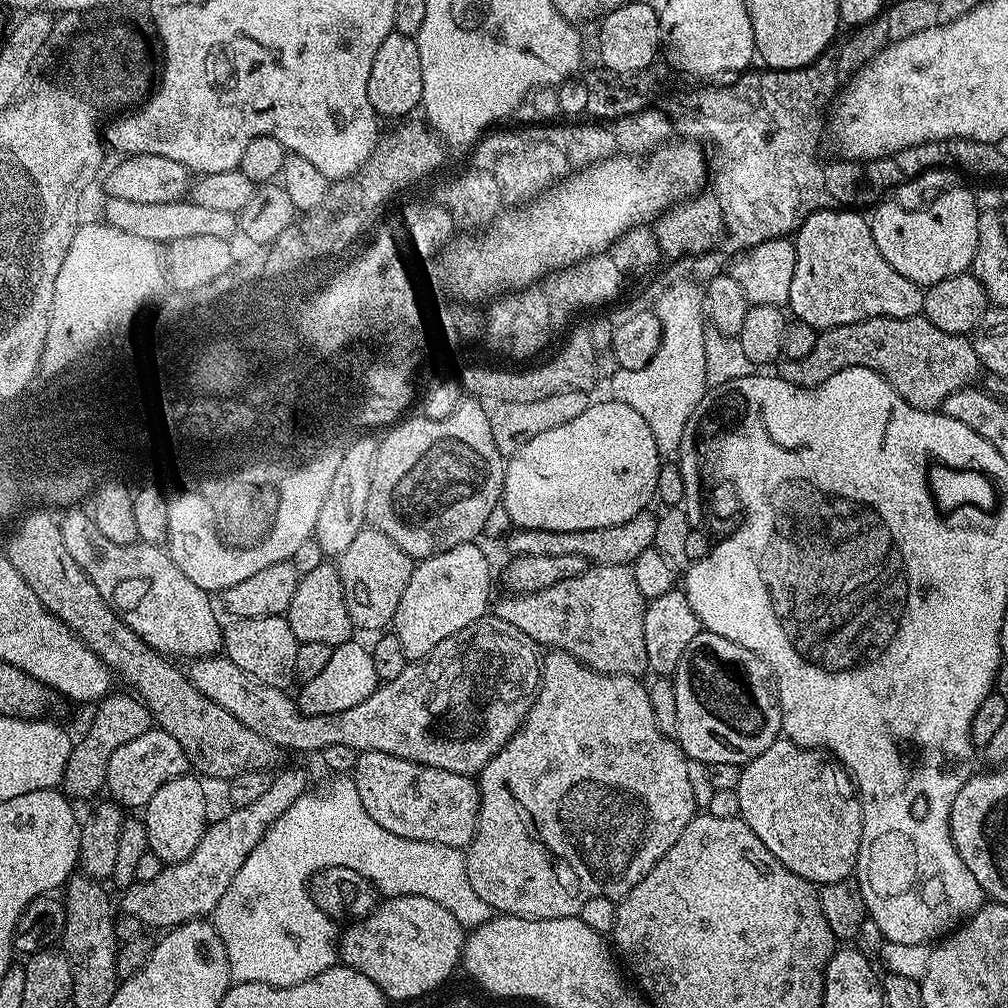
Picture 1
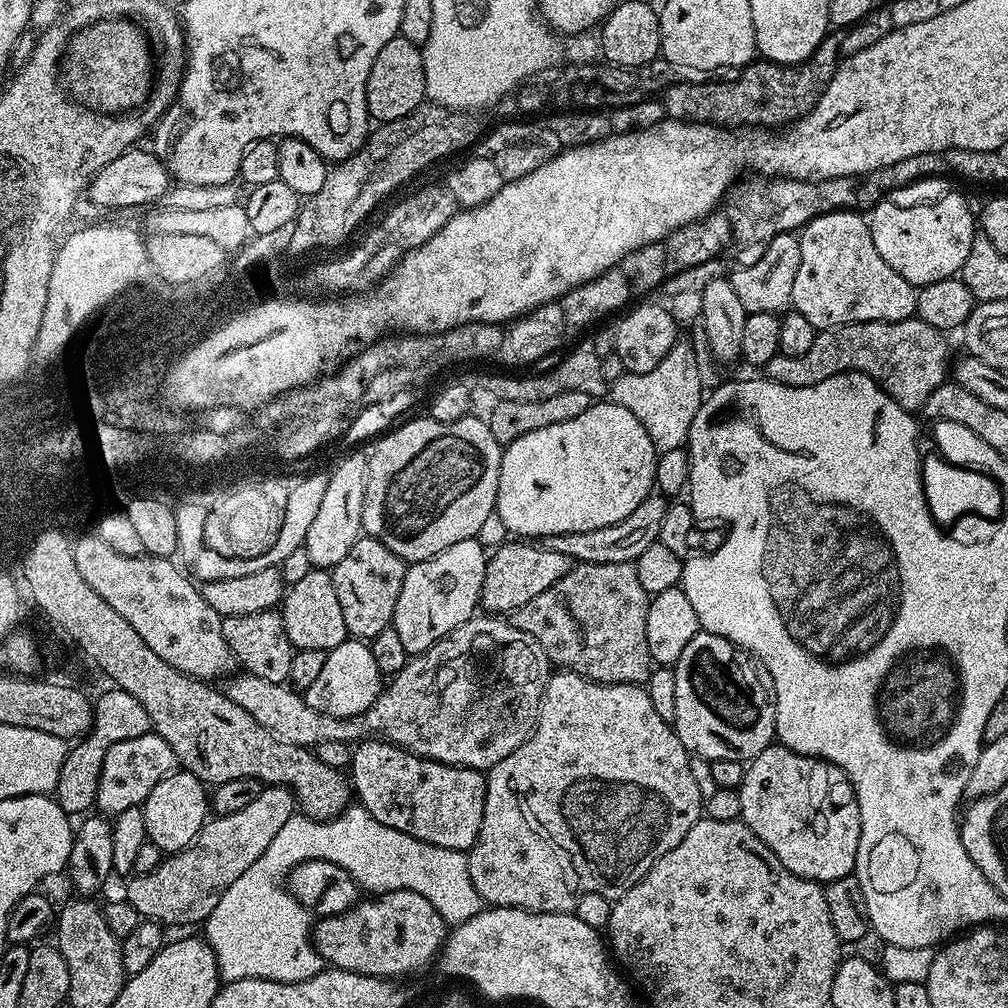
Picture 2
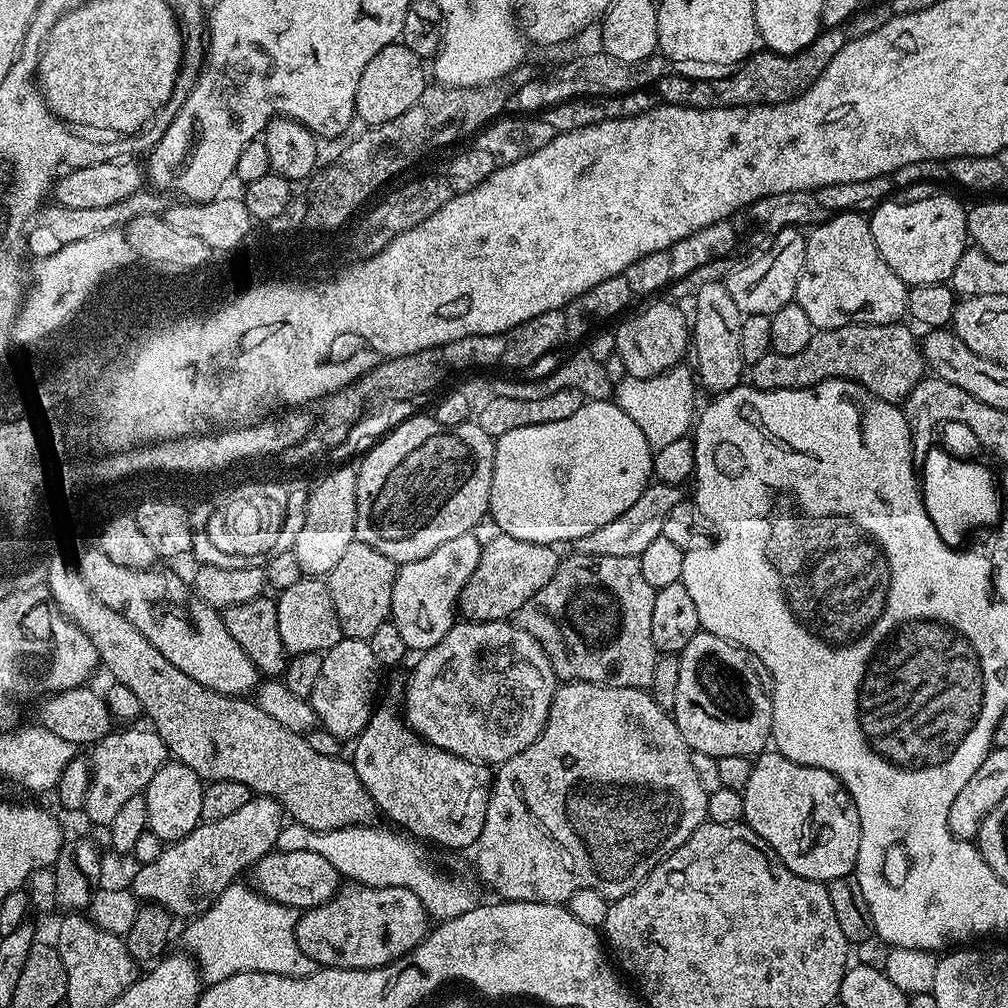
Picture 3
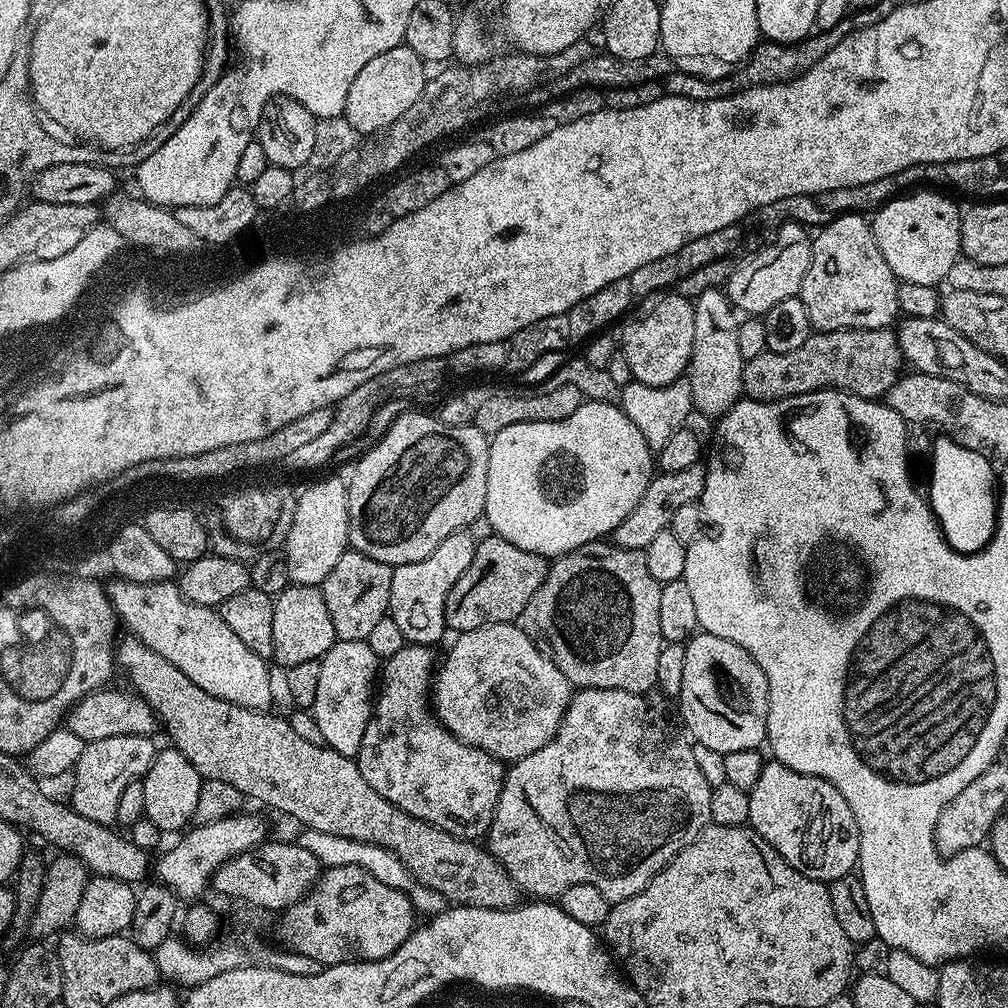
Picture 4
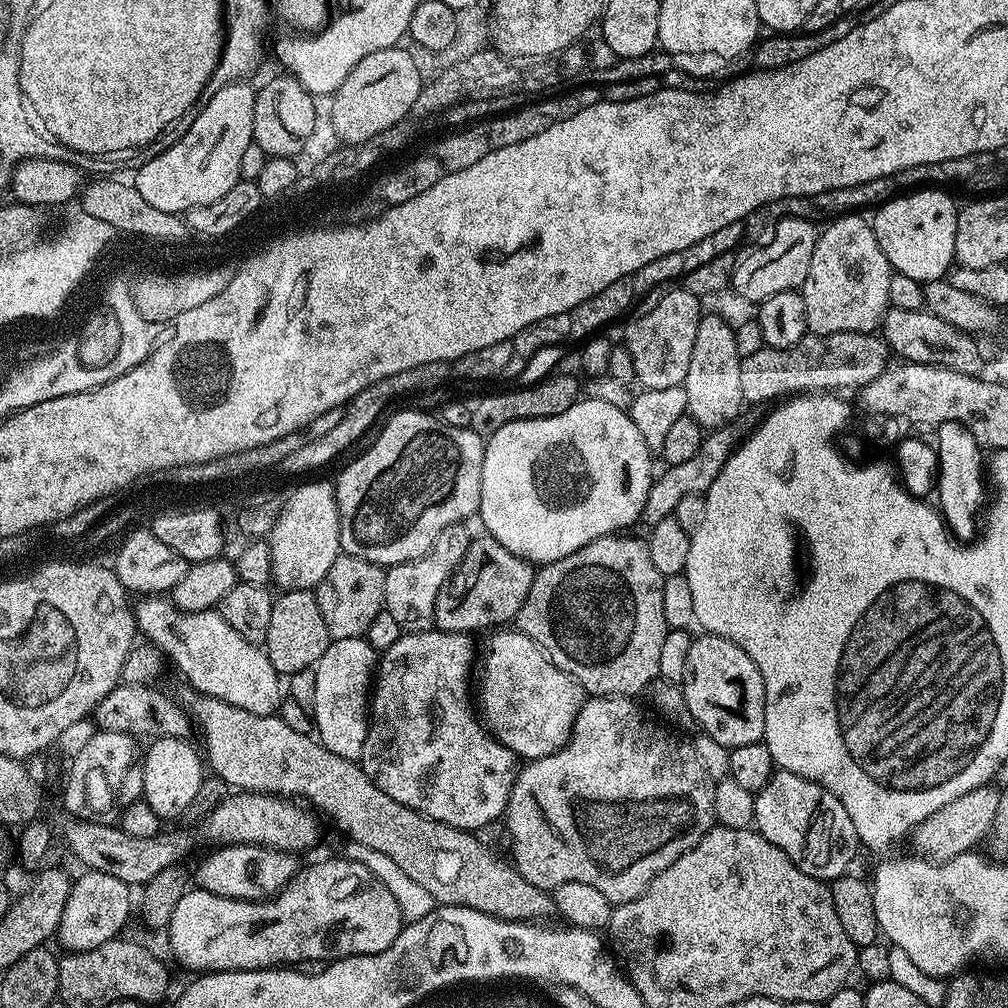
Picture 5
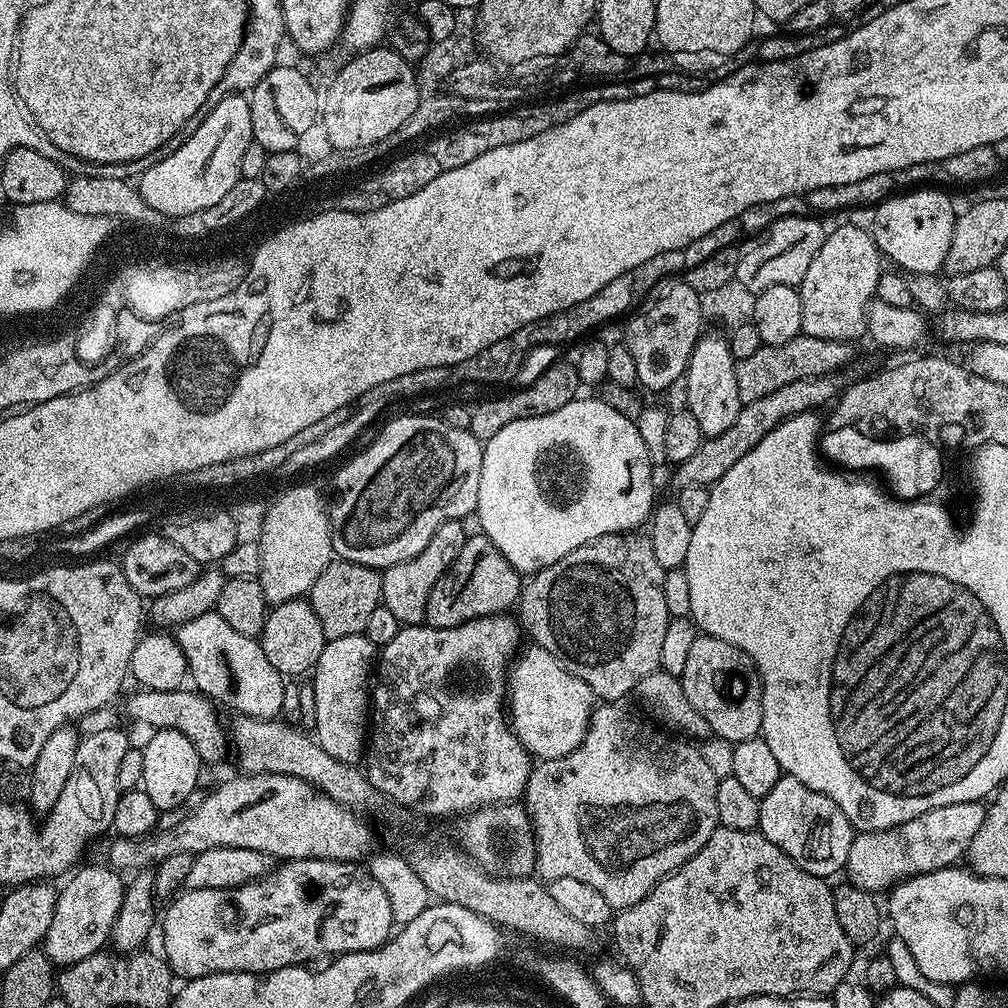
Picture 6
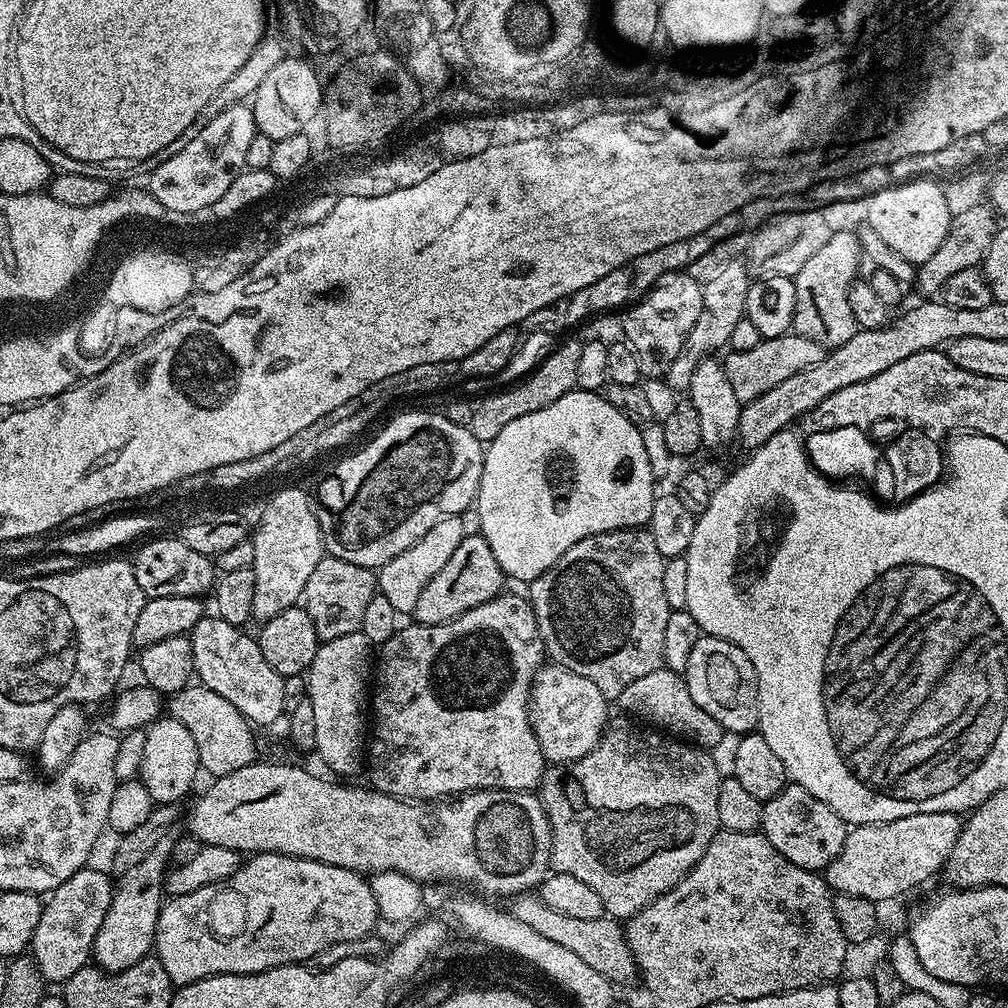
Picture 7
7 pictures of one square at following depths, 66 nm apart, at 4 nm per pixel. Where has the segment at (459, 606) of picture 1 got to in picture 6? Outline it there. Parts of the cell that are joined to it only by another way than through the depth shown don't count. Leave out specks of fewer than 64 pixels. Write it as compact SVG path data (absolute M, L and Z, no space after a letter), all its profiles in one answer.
M451 520L438 526L434 538L426 542L426 548L420 554L406 562L398 562L394 566L383 569L380 577L382 582L380 599L392 611L394 618L398 618L401 626L424 623L426 598L430 598L430 590L434 590L434 582L438 582L438 578L446 574L454 558L458 558L458 550L462 550L464 542L465 536L460 521Z

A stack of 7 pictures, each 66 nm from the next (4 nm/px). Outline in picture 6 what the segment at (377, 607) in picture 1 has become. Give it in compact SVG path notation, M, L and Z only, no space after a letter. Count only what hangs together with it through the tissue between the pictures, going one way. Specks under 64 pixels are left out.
M333 558L326 566L326 570L318 574L318 580L314 582L310 593L310 603L314 614L318 614L318 622L322 624L322 630L328 640L364 633L371 611L382 602L380 577L381 573L377 569L339 558Z

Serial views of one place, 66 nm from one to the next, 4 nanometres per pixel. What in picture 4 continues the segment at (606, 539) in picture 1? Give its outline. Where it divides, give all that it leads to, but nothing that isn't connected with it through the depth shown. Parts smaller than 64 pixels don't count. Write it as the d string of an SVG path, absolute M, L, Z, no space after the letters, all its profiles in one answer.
M699 463L686 466L686 470L660 472L653 475L652 481L646 486L646 494L642 494L641 500L638 501L638 506L634 506L634 510L630 510L630 514L622 518L622 522L618 522L618 526L613 530L610 537L611 543L615 547L626 550L644 551L650 546L650 542L654 542L657 534L669 531L674 510L699 501L706 486L707 473L707 467Z

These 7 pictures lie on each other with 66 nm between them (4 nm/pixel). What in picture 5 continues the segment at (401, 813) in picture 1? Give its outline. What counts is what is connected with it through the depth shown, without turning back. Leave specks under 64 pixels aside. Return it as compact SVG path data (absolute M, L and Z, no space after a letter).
M439 630L404 632L398 638L398 642L394 642L394 646L385 650L379 657L378 671L374 676L374 691L370 696L370 723L366 734L366 746L362 746L362 754L358 763L374 782L374 786L378 786L378 790L382 790L382 794L390 794L390 798L394 798L394 802L402 802L402 806L420 812L423 816L442 822L446 826L454 826L464 832L476 834L481 831L479 828L484 828L487 824L494 823L495 820L497 823L508 808L508 799L516 781L518 758L510 749L503 748L492 737L492 733L484 727L475 711L472 711L472 713L464 709L464 687L468 684L468 675L471 672L473 675L474 661L478 656L477 649L476 652L472 649L472 640L473 637L467 632L441 632Z

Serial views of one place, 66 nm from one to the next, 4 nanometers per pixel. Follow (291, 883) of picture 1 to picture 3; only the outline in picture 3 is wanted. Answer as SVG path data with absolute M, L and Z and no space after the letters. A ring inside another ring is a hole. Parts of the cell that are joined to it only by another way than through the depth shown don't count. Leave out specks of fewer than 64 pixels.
M288 822L285 823L282 834L278 834L276 848L282 852L314 850L322 854L322 858L326 858L330 866L337 868L341 877L357 884L365 884L371 888L386 886L415 888L420 894L422 906L436 922L458 918L458 914L466 914L466 910L476 907L478 897L472 893L470 885L463 884L458 877L451 876L448 872L439 872L426 857L420 856L419 850L415 848L417 845L407 835L391 827L388 827L389 829L376 827L361 826L315 832L301 824ZM237 882L227 888L225 892L204 911L195 917L192 924L184 932L184 948L196 962L197 968L205 985L222 982L222 978L230 978L234 974L243 972L261 972L262 974L278 974L279 976L309 976L317 971L318 965L302 954L296 937L296 922L298 912L295 908L287 908L273 900L267 900L263 894L247 883Z

